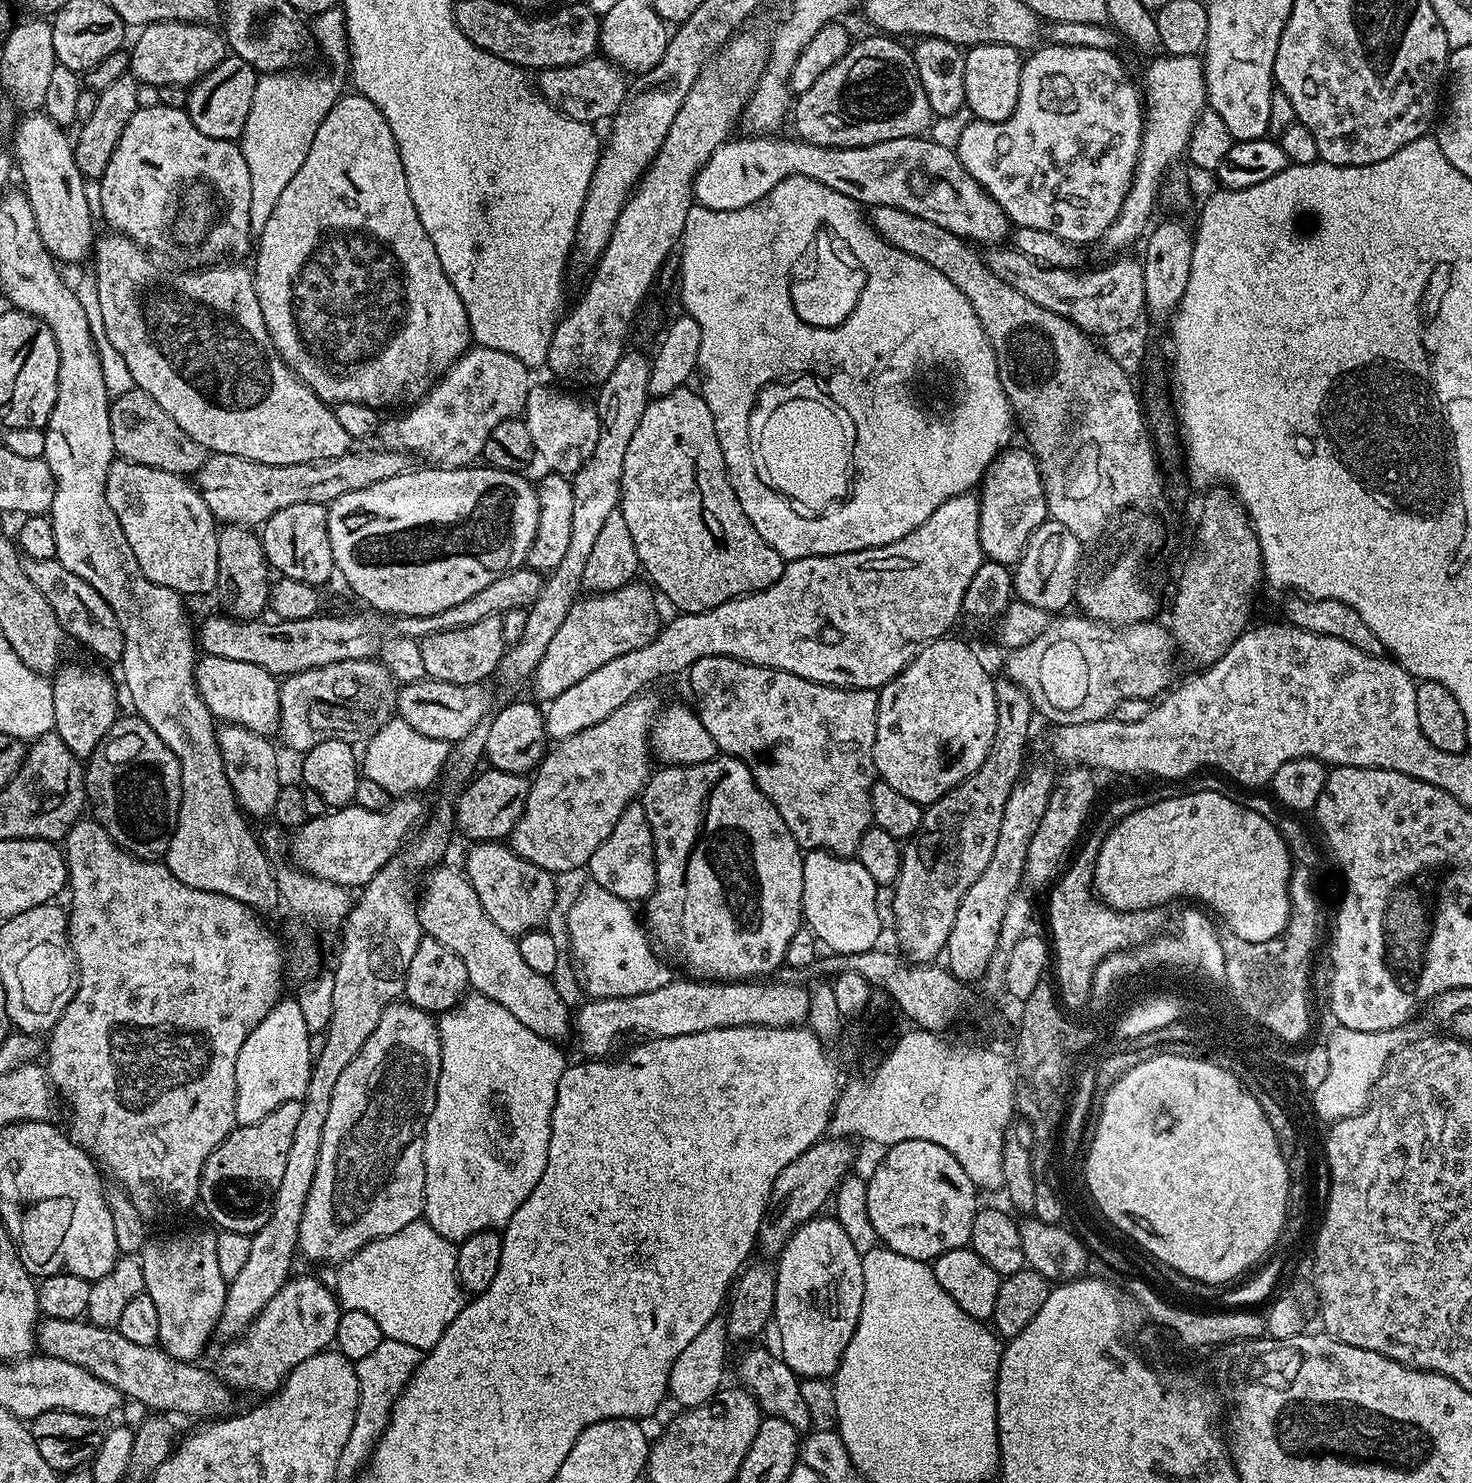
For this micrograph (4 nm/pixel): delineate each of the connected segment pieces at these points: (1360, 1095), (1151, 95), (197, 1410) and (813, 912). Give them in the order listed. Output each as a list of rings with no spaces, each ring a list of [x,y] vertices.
[[[1412,1026],[1386,1030],[1385,1032],[1367,1032],[1333,1027],[1326,1039],[1330,1066],[1326,1066],[1326,1078],[1311,1093],[1312,1108],[1327,1122],[1345,1120],[1368,1106],[1368,1101],[1376,1087],[1378,1078],[1390,1062],[1390,1058],[1399,1048],[1417,1039],[1418,1032]]]
[[[1160,54],[1145,70],[1144,84],[1142,83],[1144,133],[1140,139],[1140,153],[1130,190],[1126,194],[1126,202],[1122,204],[1122,210],[1118,210],[1118,218],[1114,218],[1114,222],[1104,231],[1102,237],[1102,244],[1110,251],[1116,252],[1119,248],[1130,247],[1136,239],[1139,241],[1149,231],[1153,223],[1152,211],[1158,208],[1160,185],[1166,176],[1164,171],[1179,156],[1181,159],[1187,153],[1190,130],[1194,128],[1198,114],[1204,111],[1207,99],[1204,62],[1199,55]]]
[[[44,1316],[39,1321],[36,1347],[50,1358],[62,1358],[62,1362],[74,1362],[90,1370],[102,1382],[110,1382],[121,1397],[137,1400],[156,1414],[185,1412],[188,1416],[218,1418],[232,1409],[233,1389],[219,1375],[207,1372],[196,1362],[181,1362],[166,1354],[163,1348],[137,1346],[135,1342],[122,1338],[116,1328],[103,1328],[87,1319],[63,1320]]]
[[[805,851],[802,862],[802,906],[804,914],[803,923],[816,936],[821,945],[829,953],[838,955],[861,954],[863,951],[875,949],[880,940],[880,908],[876,905],[876,892],[878,885],[874,878],[862,866],[862,862],[849,856],[837,856],[830,851]]]

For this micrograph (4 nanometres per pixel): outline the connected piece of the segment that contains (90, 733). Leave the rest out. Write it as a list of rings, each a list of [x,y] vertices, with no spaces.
[[[67,664],[51,677],[54,694],[54,729],[75,756],[87,758],[104,741],[118,719],[116,688],[104,672],[84,664]]]

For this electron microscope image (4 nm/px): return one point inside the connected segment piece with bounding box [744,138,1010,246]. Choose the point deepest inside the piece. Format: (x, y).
(922, 176)

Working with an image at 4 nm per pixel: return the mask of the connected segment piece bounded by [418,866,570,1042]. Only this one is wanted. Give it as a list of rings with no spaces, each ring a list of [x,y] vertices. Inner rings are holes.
[[[437,866],[423,877],[424,897],[419,897],[418,911],[420,914],[420,926],[423,935],[433,936],[446,950],[454,950],[458,958],[462,958],[462,963],[466,965],[468,982],[473,993],[490,998],[498,1002],[498,1006],[506,1006],[522,1026],[534,1030],[534,1034],[545,1036],[547,1040],[560,1042],[564,1035],[570,1032],[570,1012],[564,1005],[564,1000],[560,997],[558,989],[552,985],[553,981],[542,974],[534,974],[530,966],[522,959],[522,954],[518,954],[518,946],[513,937],[507,936],[494,922],[490,922],[490,914],[482,910],[482,902],[478,902],[478,894],[474,894],[474,886],[470,886],[467,875],[463,871],[455,872],[452,868]]]

